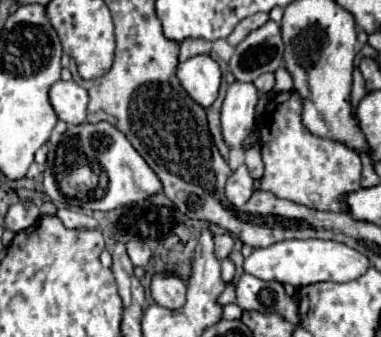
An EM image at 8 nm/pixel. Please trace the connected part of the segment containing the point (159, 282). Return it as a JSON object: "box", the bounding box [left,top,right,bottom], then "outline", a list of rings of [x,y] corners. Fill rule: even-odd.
{"box":[151,271,185,309],"outline":[[[159,271],[151,279],[151,297],[161,307],[181,309],[185,303],[185,281],[173,279],[173,273]]]}

